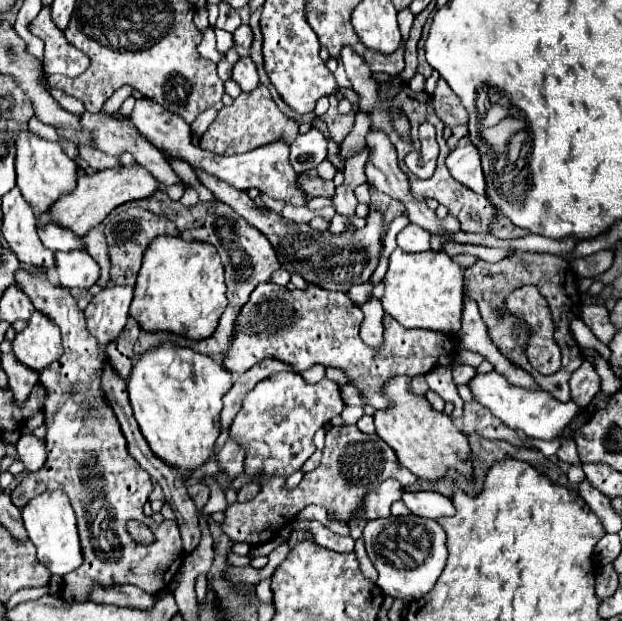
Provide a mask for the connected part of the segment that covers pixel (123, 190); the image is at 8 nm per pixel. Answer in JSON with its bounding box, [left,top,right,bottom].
[40,164,158,236]

